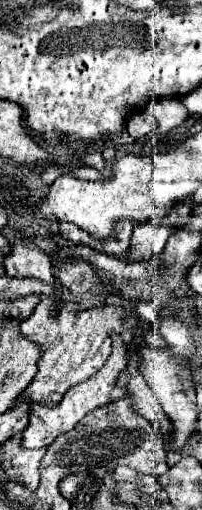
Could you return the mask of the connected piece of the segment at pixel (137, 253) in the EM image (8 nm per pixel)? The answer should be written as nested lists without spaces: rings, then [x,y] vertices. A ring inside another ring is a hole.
[[[155,217],[143,225],[137,225],[133,229],[133,237],[131,237],[131,245],[127,251],[127,259],[129,261],[145,261],[151,259],[153,255],[159,255],[171,235],[171,227],[169,225],[161,225],[161,223],[169,223],[167,217]]]

